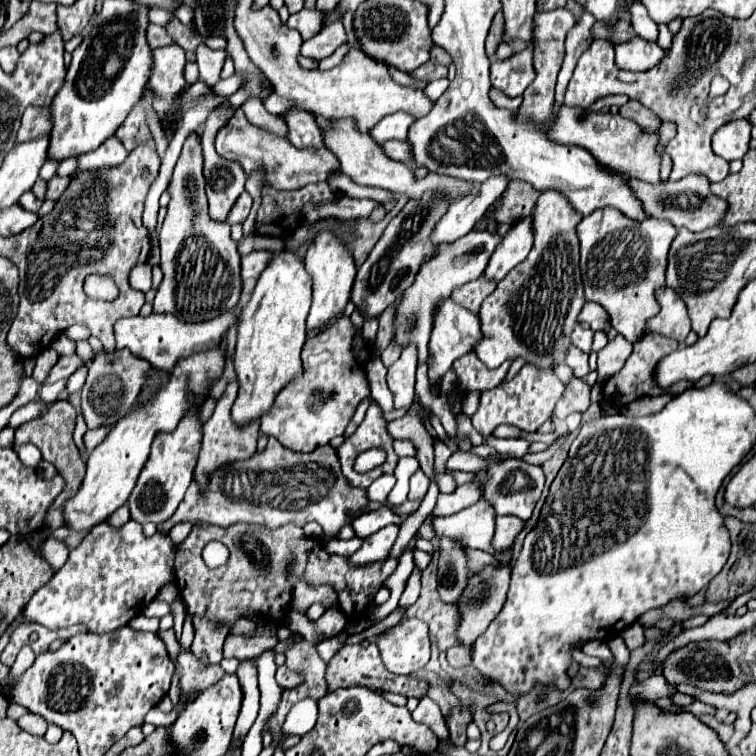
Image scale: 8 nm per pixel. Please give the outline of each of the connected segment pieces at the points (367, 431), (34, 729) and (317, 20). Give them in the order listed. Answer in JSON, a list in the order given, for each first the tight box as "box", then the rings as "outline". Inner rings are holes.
[{"box":[337,402,399,488],"outline":[[[371,402],[369,410],[367,410],[367,416],[365,420],[361,422],[361,426],[345,440],[345,444],[337,450],[339,452],[339,462],[341,462],[341,470],[343,474],[347,476],[347,480],[353,484],[353,486],[361,486],[361,488],[367,488],[371,486],[373,480],[377,480],[381,474],[393,474],[395,470],[395,464],[399,460],[399,456],[393,452],[393,436],[389,434],[387,430],[387,420],[383,418],[383,410],[379,408],[377,402]],[[369,448],[383,448],[387,452],[387,460],[369,470],[369,472],[355,472],[353,464],[355,464],[355,458],[363,452],[363,450],[369,450]]]},{"box":[17,714,47,734],"outline":[[[27,714],[27,716],[21,716],[19,722],[17,722],[23,730],[31,732],[31,734],[45,734],[47,730],[47,722],[43,722],[39,716],[35,714]]]},{"box":[289,8,325,40],"outline":[[[303,8],[298,13],[291,14],[289,20],[291,20],[291,28],[299,30],[303,40],[307,40],[321,30],[323,20],[325,20],[325,12],[319,12],[317,8],[313,10]]]}]

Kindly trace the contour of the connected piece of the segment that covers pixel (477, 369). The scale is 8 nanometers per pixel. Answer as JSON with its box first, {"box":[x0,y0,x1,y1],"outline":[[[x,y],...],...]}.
{"box":[453,352,511,396],"outline":[[[471,352],[467,356],[461,356],[459,360],[453,362],[453,370],[457,374],[457,392],[459,396],[465,396],[473,390],[491,390],[495,388],[503,376],[507,374],[511,362],[503,364],[503,368],[495,368],[495,370],[489,370],[485,364],[481,364],[481,360]]]}

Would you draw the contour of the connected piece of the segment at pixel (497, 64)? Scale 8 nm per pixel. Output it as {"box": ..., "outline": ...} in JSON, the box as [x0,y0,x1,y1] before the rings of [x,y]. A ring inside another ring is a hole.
{"box":[491,46,533,96],"outline":[[[527,46],[507,60],[495,60],[491,64],[491,84],[493,88],[503,90],[507,96],[521,96],[533,80],[533,46]]]}

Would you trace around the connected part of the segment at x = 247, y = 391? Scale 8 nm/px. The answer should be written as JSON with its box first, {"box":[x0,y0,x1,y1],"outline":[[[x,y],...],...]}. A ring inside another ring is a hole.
{"box":[233,250,311,428],"outline":[[[293,250],[273,254],[257,280],[251,300],[241,312],[239,336],[233,354],[233,366],[239,380],[239,394],[233,404],[233,422],[241,428],[267,414],[277,394],[303,374],[301,348],[307,338],[305,318],[311,308],[311,280],[303,268],[303,258]]]}

